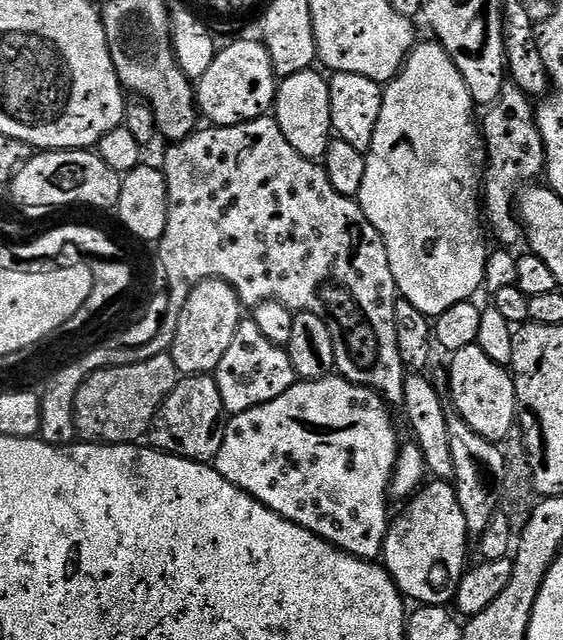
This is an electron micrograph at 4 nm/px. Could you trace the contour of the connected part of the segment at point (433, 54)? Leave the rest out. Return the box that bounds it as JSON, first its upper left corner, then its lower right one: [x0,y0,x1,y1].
[356,41,487,316]

